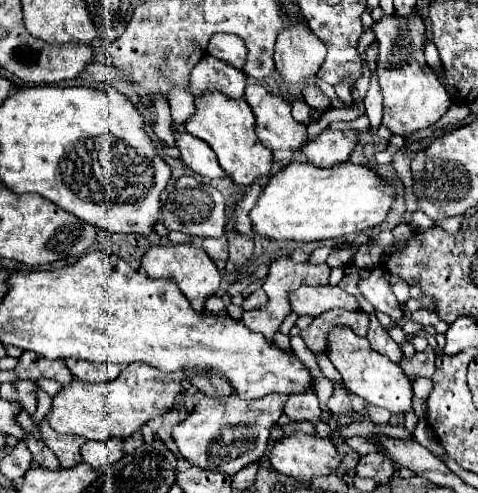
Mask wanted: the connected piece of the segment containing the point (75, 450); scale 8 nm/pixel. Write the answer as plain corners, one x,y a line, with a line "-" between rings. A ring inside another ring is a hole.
47,419
41,421
39,429
41,429
41,439
43,439
43,443
57,455
59,465
61,465
63,469
75,467
77,463
83,461
83,459
81,459
81,453
79,453
81,445
85,443
83,437
65,437
65,435
59,435
59,433
55,433
55,431
51,429
51,425
47,423

